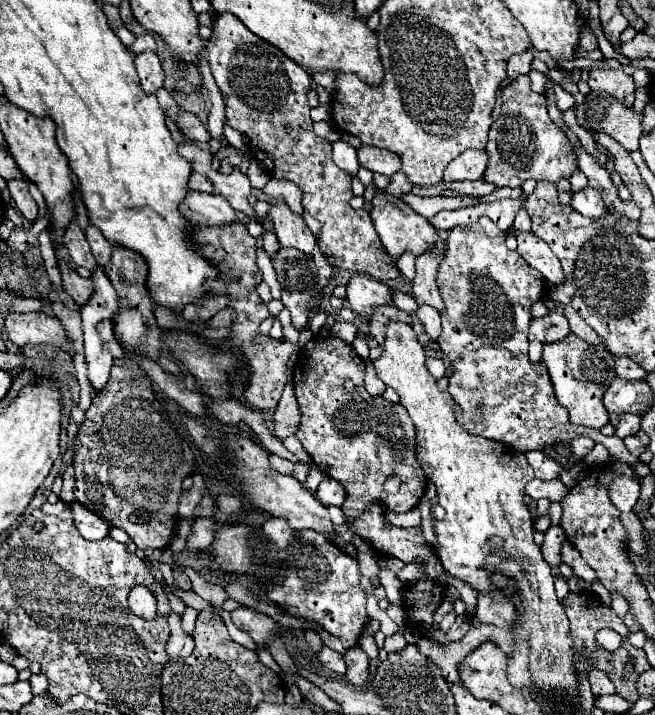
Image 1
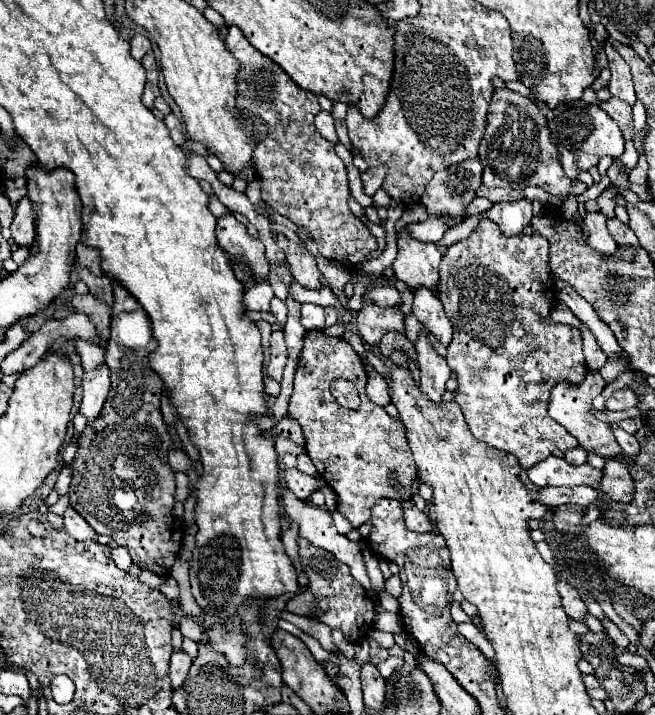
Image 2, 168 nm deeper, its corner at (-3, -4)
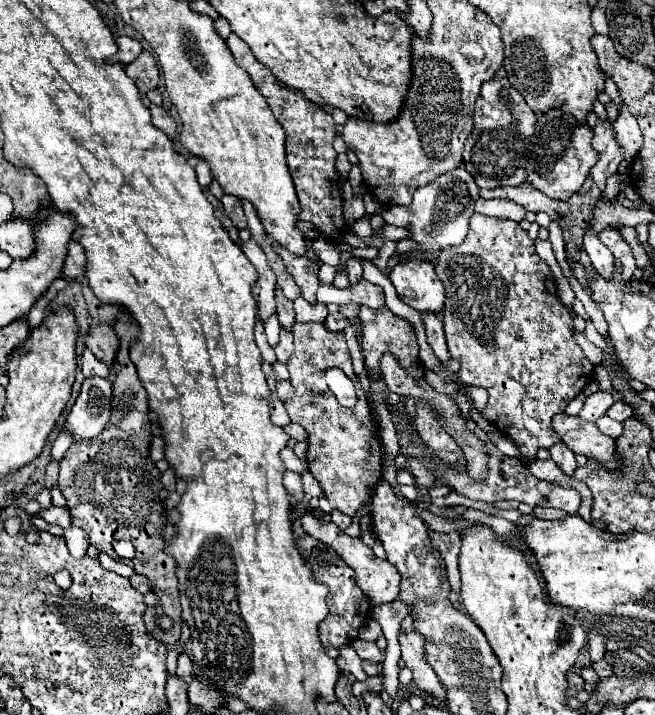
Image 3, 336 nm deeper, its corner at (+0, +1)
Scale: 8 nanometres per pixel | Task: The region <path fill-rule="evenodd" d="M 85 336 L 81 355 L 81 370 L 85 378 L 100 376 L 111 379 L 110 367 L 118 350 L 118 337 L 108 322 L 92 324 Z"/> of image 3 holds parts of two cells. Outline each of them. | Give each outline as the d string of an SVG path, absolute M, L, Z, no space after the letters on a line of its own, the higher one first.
M100 322L90 327L84 339L85 347L89 348L98 360L111 367L118 350L118 337L113 330L113 325L109 325L108 322Z
M85 347L81 355L81 370L85 378L91 376L100 376L101 378L111 379L112 371L110 371L110 366L101 362L98 358Z

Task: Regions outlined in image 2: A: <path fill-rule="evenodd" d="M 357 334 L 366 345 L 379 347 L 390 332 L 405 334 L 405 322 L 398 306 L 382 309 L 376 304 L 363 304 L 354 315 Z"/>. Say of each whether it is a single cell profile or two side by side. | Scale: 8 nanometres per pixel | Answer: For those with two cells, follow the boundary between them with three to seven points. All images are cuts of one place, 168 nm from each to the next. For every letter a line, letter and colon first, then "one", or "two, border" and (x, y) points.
A: one

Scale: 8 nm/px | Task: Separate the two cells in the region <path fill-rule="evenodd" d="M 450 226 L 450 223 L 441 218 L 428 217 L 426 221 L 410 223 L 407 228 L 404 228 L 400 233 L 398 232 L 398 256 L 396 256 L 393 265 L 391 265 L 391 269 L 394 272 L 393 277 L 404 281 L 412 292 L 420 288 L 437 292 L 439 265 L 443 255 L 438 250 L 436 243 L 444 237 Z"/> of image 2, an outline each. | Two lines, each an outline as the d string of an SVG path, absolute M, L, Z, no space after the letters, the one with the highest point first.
M428 217L426 221L410 223L408 228L409 236L425 244L436 244L444 237L450 228L450 223L438 218Z
M408 228L397 233L398 256L391 269L394 278L404 281L412 292L426 288L437 292L442 254L434 243L425 244L409 236Z

